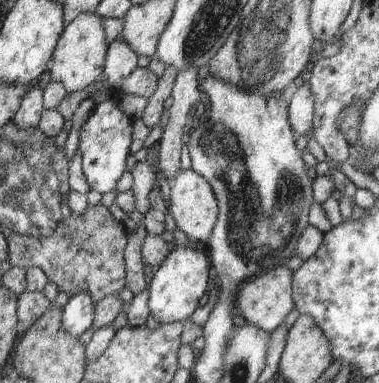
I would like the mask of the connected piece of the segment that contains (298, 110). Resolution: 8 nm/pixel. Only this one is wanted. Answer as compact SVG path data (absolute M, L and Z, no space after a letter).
M304 82L297 91L288 98L288 119L297 136L306 134L310 137L314 117L314 100L309 82Z

